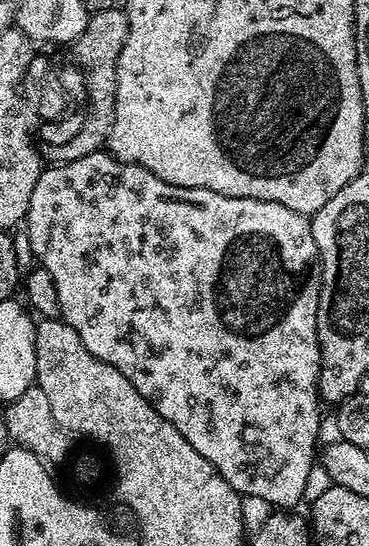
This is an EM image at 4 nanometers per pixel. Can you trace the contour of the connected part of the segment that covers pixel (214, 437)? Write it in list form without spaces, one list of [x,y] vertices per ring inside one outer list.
[[[109,152],[81,156],[81,160],[51,164],[48,167],[48,170],[46,167],[40,173],[37,184],[33,188],[33,197],[29,200],[29,212],[25,219],[25,227],[27,226],[27,242],[31,245],[32,252],[35,253],[36,259],[34,261],[43,266],[45,272],[49,272],[49,276],[53,276],[53,285],[57,287],[59,318],[67,322],[69,328],[73,328],[73,332],[77,332],[77,336],[81,336],[81,344],[85,344],[85,348],[89,348],[89,352],[93,352],[93,356],[97,356],[97,360],[101,360],[105,364],[113,364],[113,368],[117,368],[117,372],[121,372],[121,376],[125,376],[129,380],[129,384],[133,384],[133,388],[137,388],[137,392],[141,392],[143,399],[161,416],[165,416],[165,420],[169,420],[169,424],[173,424],[173,428],[177,428],[177,432],[181,432],[181,436],[185,436],[185,440],[189,440],[189,444],[193,444],[193,448],[197,448],[197,452],[201,452],[201,456],[205,456],[205,460],[209,460],[209,464],[213,464],[213,468],[217,468],[217,472],[221,472],[223,479],[239,495],[243,498],[261,496],[261,500],[265,500],[273,508],[295,508],[295,505],[300,505],[303,502],[302,492],[305,487],[305,480],[308,479],[311,466],[317,462],[315,441],[319,438],[319,406],[321,407],[319,341],[317,340],[319,271],[317,269],[317,251],[308,215],[293,212],[276,202],[266,202],[256,198],[230,198],[229,196],[221,196],[217,192],[209,192],[205,188],[170,186],[165,180],[153,176],[153,172],[149,172],[137,164],[122,162],[120,158],[114,158]]]

